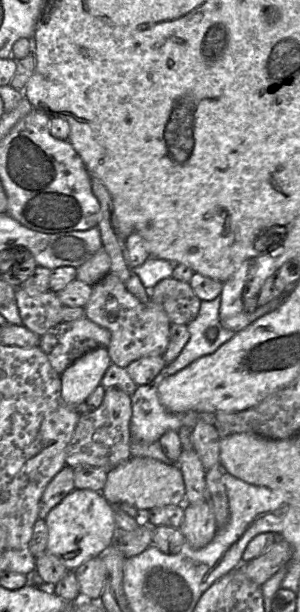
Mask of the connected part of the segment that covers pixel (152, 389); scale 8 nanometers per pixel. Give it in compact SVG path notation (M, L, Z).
M161 372L148 384L136 387L130 396L131 440L138 443L158 442L167 431L177 432L181 427L193 428L197 422L213 425L215 414L188 411L172 413L166 410L158 399L157 388L164 378Z

